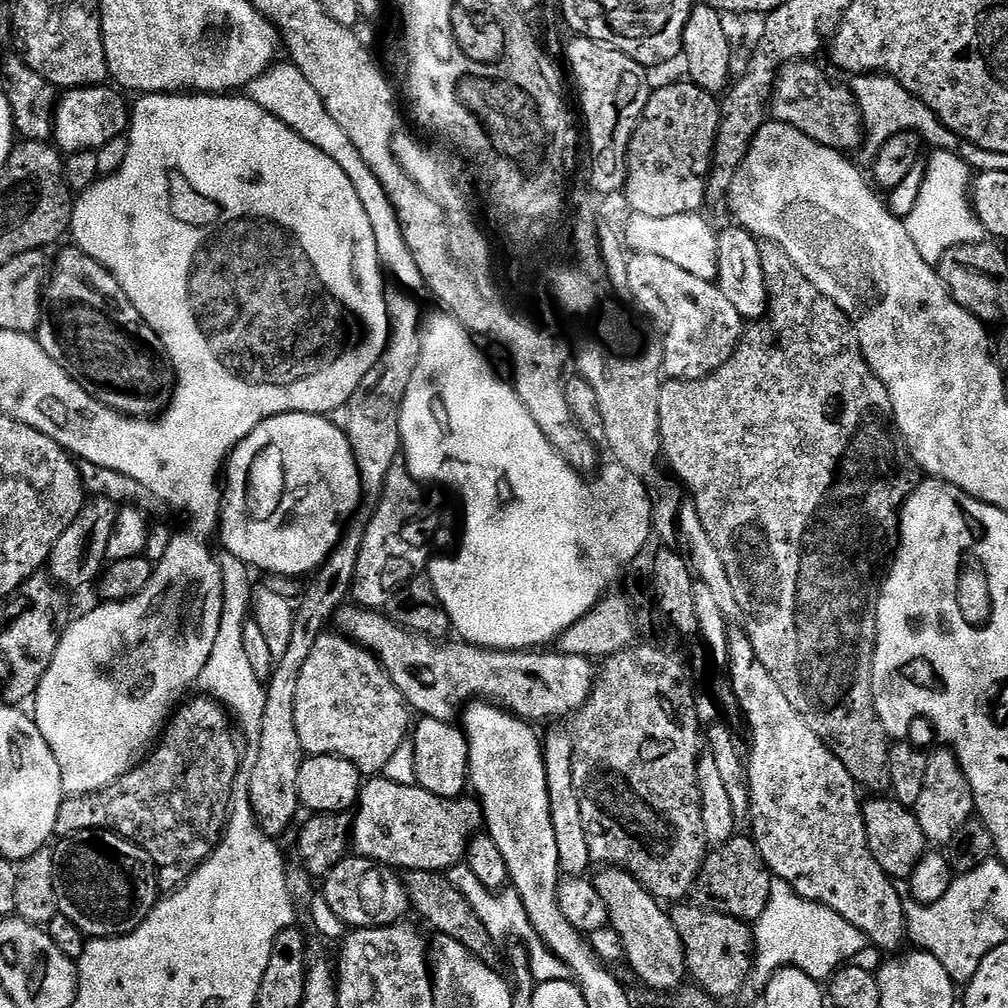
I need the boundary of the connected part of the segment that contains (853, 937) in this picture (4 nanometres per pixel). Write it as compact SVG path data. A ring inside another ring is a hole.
M773 879L768 908L754 924L754 963L750 976L760 990L780 968L797 968L824 982L837 968L851 962L865 945L865 936L841 914L800 897L784 880Z

